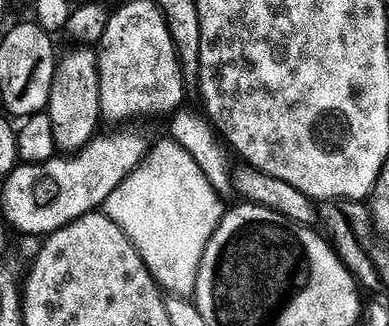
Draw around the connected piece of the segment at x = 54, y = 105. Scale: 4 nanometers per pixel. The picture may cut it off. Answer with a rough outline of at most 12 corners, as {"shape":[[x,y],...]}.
{"shape":[[98,54],[56,66],[47,114],[55,148],[78,154],[102,120]]}

